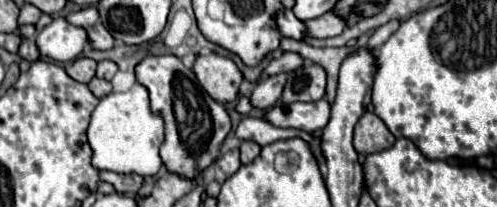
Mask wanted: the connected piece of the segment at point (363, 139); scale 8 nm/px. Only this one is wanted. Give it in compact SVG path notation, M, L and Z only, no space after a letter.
M366 111L362 119L356 123L354 129L354 149L362 155L378 153L384 149L390 149L396 143L396 137L390 133L390 129L384 125L384 121L372 113Z

